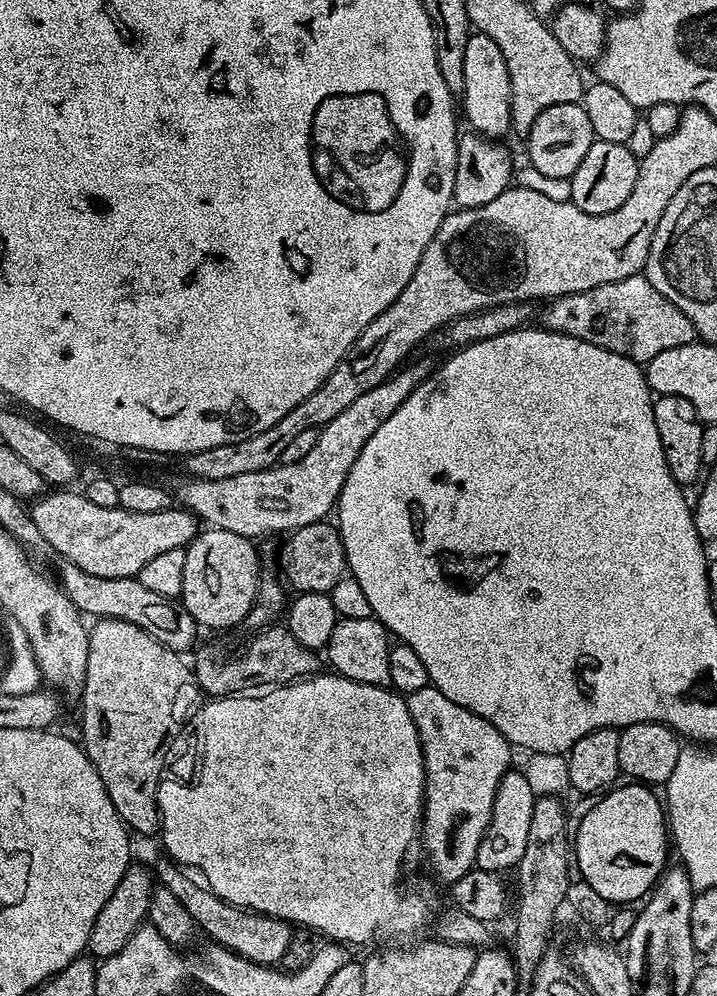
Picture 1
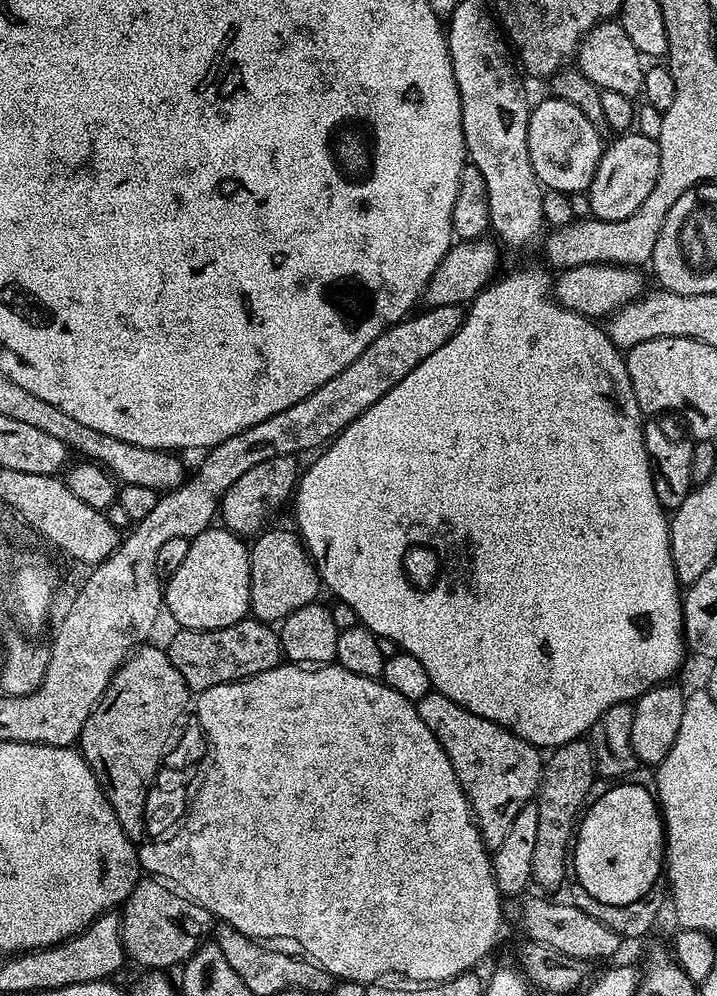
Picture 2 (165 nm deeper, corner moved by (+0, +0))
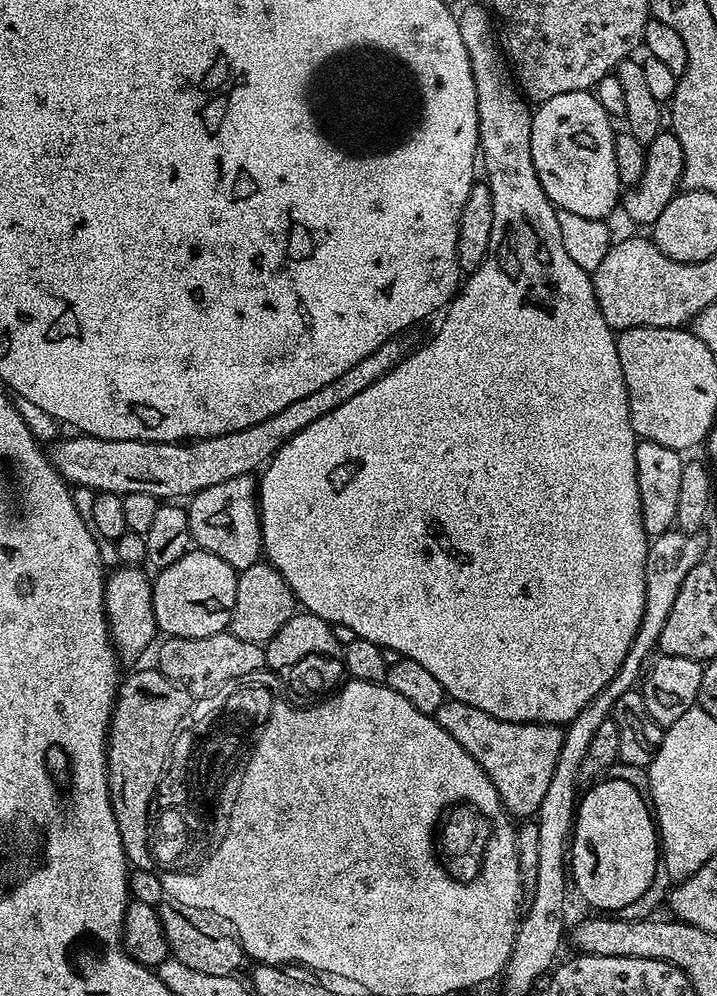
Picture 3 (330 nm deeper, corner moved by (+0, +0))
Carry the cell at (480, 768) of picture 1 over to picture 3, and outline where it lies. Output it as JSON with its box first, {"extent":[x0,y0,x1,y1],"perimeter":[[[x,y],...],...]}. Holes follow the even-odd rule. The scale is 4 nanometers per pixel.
{"extent":[435,698,564,818],"perimeter":[[[451,698],[438,706],[435,718],[438,726],[486,770],[490,782],[494,782],[498,790],[505,813],[524,816],[520,818],[535,817],[542,806],[542,798],[546,798],[550,778],[554,778],[554,766],[564,741],[564,733],[557,725],[502,722],[502,718],[486,714],[486,710],[478,710],[478,706],[466,706],[466,702]]]}

